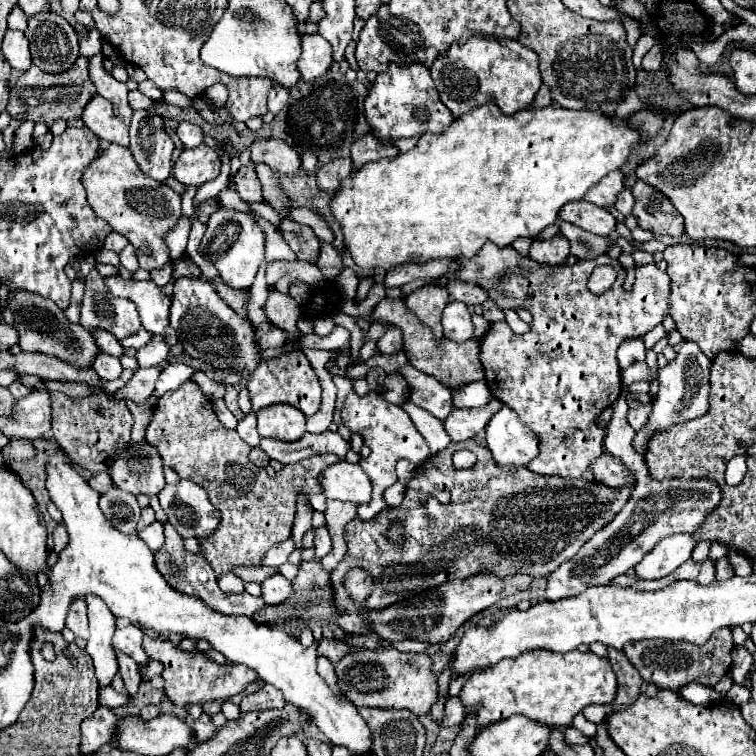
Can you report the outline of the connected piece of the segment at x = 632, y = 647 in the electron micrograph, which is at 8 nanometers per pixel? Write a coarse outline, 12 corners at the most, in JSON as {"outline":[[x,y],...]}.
{"outline":[[731,628],[703,646],[629,642],[625,656],[645,682],[677,692],[715,686],[729,672]]}

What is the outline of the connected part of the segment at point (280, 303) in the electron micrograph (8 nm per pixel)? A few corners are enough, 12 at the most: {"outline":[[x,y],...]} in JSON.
{"outline":[[271,292],[263,310],[269,322],[298,340],[301,306],[291,296]]}

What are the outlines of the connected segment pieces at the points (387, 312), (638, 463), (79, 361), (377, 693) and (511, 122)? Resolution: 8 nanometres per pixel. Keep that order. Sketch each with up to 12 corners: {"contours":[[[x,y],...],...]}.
{"contours":[[[399,298],[372,315],[403,330],[405,356],[449,390],[485,380],[479,344],[437,340]],[[619,396],[605,448],[637,484],[613,522],[549,574],[543,600],[609,586],[659,540],[697,532],[715,480],[653,480]],[[9,294],[3,320],[23,352],[51,354],[77,368],[99,352],[83,326],[53,300]],[[357,650],[335,664],[357,706],[427,714],[437,680],[427,654]],[[493,102],[367,162],[359,268],[537,238],[621,168],[627,118]]]}

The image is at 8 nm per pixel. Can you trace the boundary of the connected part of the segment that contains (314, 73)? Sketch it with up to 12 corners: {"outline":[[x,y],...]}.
{"outline":[[319,34],[301,36],[301,80],[331,68],[331,46]]}

